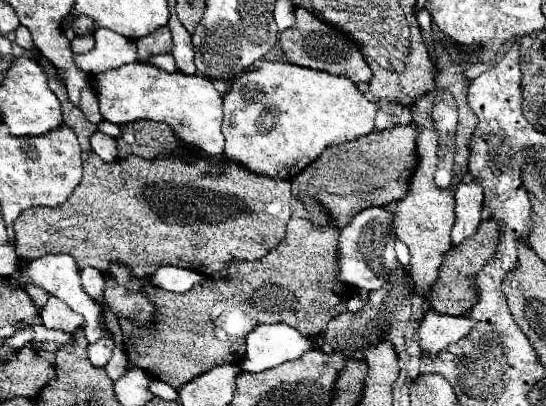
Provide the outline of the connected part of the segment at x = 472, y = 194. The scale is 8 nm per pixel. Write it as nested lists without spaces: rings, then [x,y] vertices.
[[[461,181],[455,189],[455,213],[457,223],[453,225],[453,243],[459,245],[469,235],[477,231],[477,225],[481,221],[481,209],[483,209],[483,187],[477,181]]]

